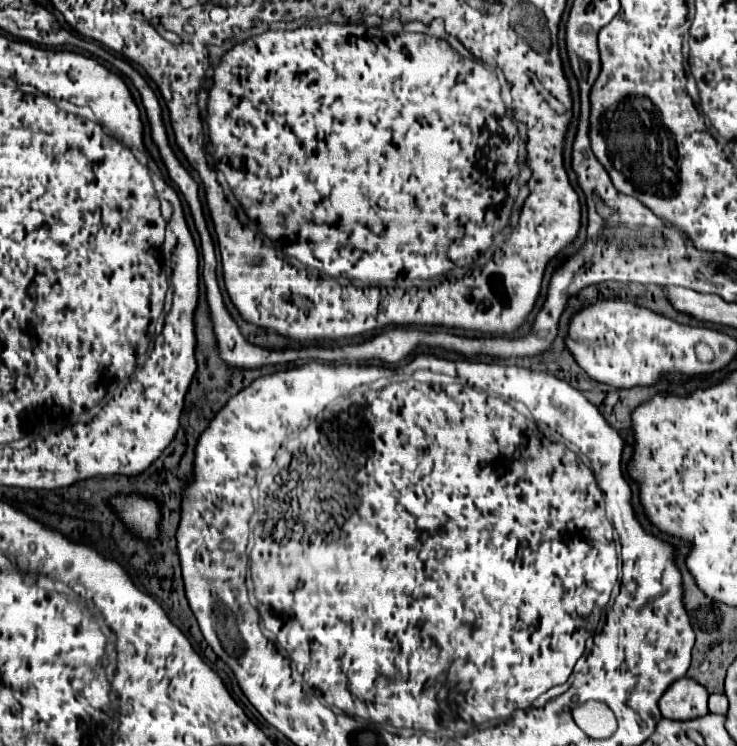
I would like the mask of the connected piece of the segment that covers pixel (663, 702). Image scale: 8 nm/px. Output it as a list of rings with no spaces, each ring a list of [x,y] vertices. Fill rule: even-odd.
[[[683,677],[675,681],[659,699],[659,709],[661,715],[667,719],[697,719],[707,715],[707,689],[699,685],[697,681]]]

